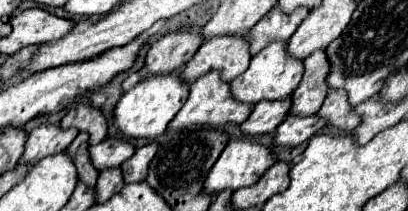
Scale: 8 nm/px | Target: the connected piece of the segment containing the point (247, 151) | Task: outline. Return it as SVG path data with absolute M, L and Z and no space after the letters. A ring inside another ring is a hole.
M248 139L230 141L204 181L204 195L252 187L272 165L274 157L270 155L268 147Z

